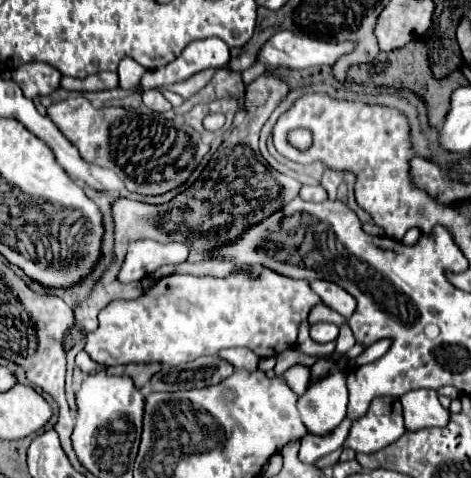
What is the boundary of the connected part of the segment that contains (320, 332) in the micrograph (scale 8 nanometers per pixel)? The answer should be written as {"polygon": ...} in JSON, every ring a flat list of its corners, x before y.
{"polygon":[[315,323,311,327,311,339,317,343,329,343,335,341,339,333,339,327,333,323]]}

